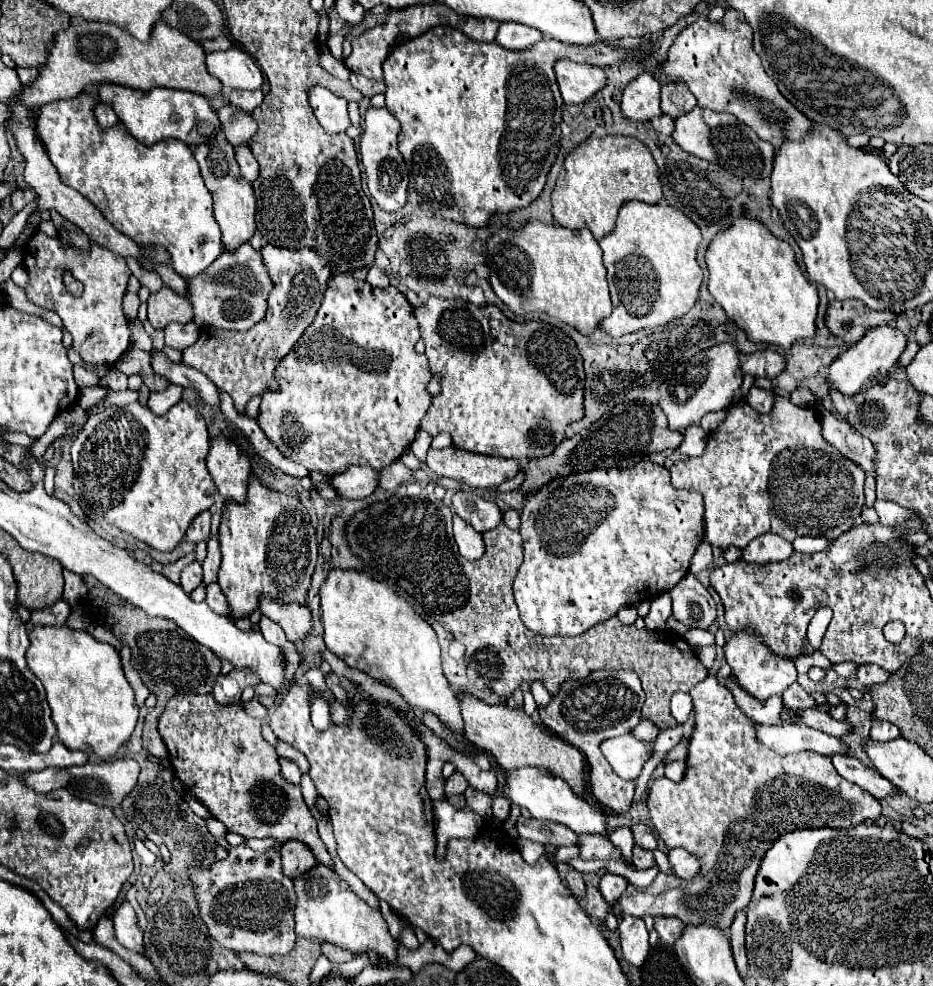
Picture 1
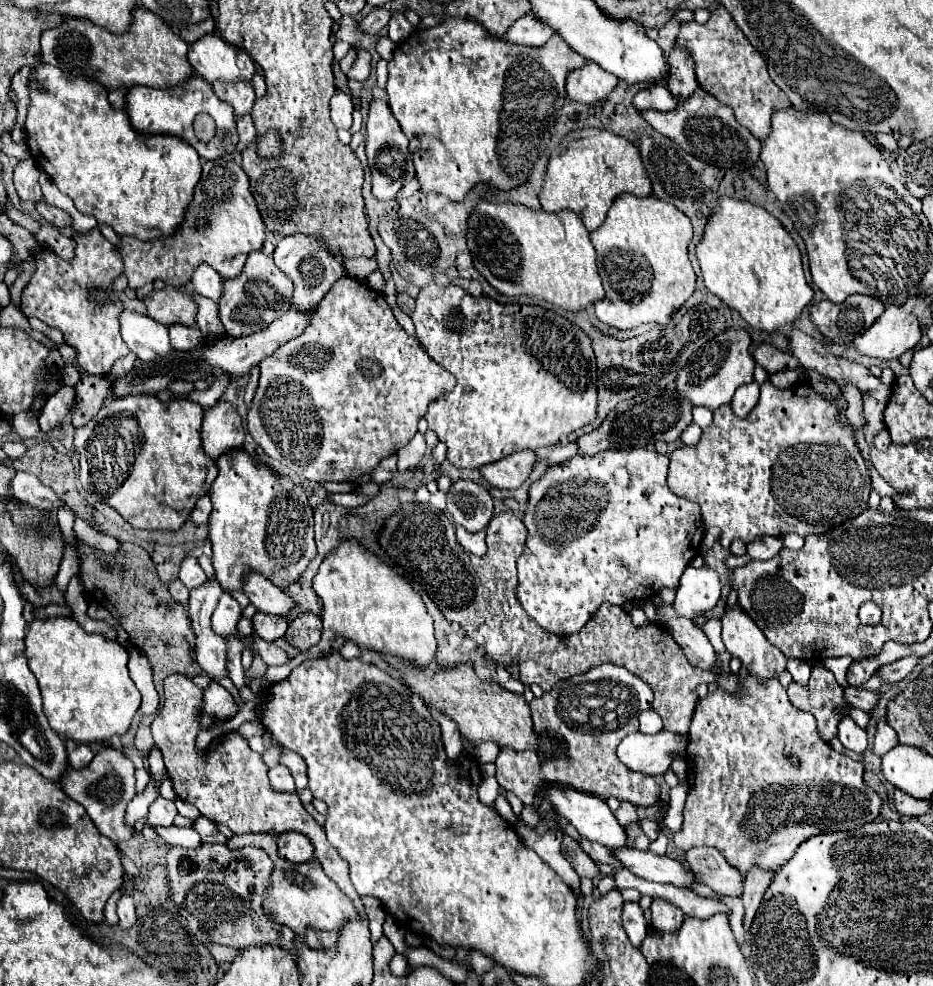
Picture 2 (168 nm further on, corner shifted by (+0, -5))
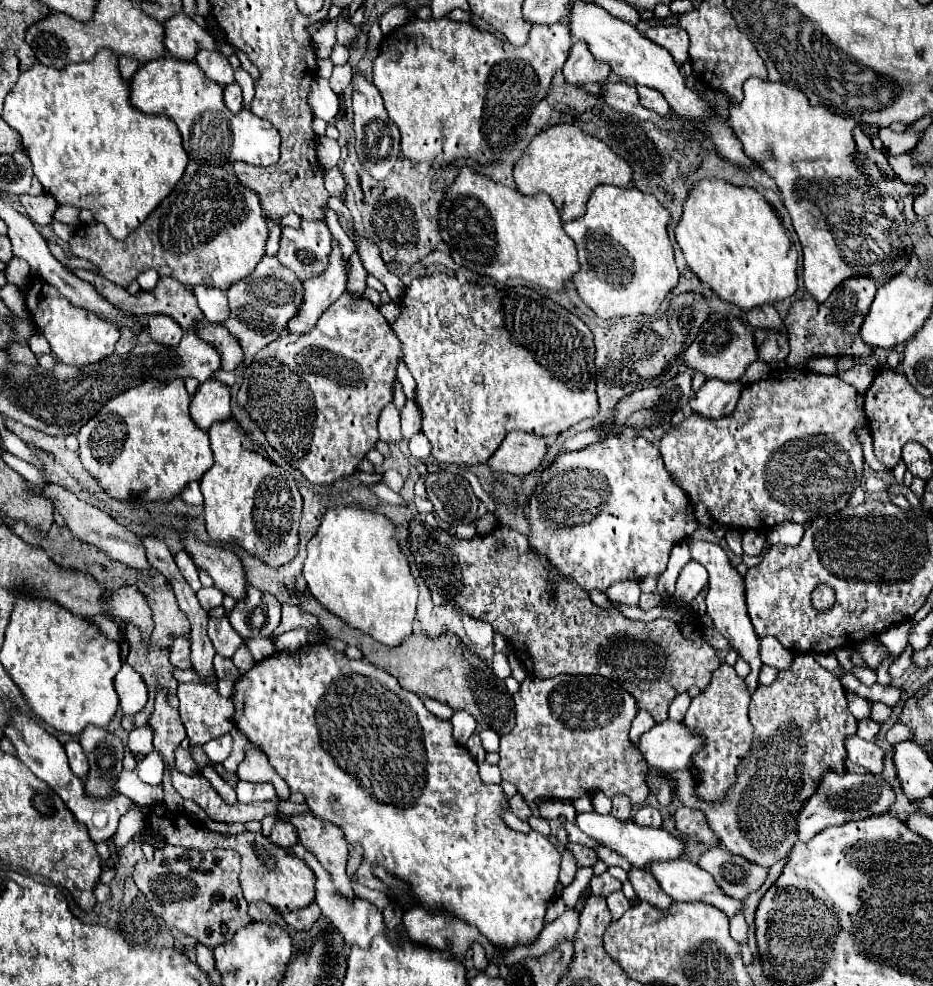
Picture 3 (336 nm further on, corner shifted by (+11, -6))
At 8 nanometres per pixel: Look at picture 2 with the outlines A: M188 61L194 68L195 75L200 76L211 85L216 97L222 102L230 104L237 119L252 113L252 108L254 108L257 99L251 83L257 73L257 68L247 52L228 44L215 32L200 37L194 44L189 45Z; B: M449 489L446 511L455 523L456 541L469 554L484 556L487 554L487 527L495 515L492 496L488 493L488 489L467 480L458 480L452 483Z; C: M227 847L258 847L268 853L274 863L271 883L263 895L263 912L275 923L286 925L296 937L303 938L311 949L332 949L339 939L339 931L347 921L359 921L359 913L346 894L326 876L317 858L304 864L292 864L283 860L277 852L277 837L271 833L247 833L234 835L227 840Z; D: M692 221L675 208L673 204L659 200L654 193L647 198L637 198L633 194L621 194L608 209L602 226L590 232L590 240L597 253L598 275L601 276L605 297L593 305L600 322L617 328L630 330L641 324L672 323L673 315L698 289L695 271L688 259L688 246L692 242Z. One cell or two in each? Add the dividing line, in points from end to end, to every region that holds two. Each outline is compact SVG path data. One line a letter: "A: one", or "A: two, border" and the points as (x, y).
A: two, border (250, 83), (244, 80), (239, 80), (236, 83), (217, 81), (211, 85)
B: two, border (455, 525), (457, 524), (470, 532), (486, 531)
C: two, border (338, 935), (333, 931), (309, 927), (305, 932), (305, 938)
D: one

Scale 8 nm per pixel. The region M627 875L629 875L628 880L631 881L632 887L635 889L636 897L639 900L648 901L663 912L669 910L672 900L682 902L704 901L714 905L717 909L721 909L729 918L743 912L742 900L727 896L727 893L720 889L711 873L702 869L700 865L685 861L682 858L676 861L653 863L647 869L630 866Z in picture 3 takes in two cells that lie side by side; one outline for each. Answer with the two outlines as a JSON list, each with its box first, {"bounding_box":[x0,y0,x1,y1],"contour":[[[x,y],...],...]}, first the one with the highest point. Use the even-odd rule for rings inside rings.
[{"bounding_box":[647,858,743,918],"contour":[[[681,858],[676,861],[653,863],[647,870],[652,873],[652,876],[655,876],[660,889],[663,889],[663,892],[667,893],[667,896],[674,901],[704,901],[707,904],[714,905],[717,909],[721,909],[729,918],[743,912],[743,901],[727,896],[727,893],[720,889],[719,884],[717,884],[711,873],[702,869],[698,864]]]},{"bounding_box":[629,866,672,912],"contour":[[[630,866],[629,881],[631,881],[632,887],[635,889],[636,897],[639,900],[648,901],[655,908],[663,912],[669,910],[672,899],[667,896],[667,893],[660,889],[659,883],[655,880],[655,876],[648,872],[646,868],[638,868]]]}]

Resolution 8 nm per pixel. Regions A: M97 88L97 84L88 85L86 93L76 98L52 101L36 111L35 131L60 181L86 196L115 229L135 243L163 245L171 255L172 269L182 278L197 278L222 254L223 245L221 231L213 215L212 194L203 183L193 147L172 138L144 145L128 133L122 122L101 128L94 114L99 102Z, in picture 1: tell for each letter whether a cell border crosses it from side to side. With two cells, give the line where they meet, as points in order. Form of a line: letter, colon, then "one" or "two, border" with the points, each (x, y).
A: one

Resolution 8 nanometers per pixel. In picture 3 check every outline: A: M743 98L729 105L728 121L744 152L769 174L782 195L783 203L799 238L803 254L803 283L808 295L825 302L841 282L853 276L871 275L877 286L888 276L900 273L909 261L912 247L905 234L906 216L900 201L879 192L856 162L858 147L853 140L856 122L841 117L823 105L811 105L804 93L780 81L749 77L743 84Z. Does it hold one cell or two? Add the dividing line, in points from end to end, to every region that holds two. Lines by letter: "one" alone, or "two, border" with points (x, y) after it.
A: one

